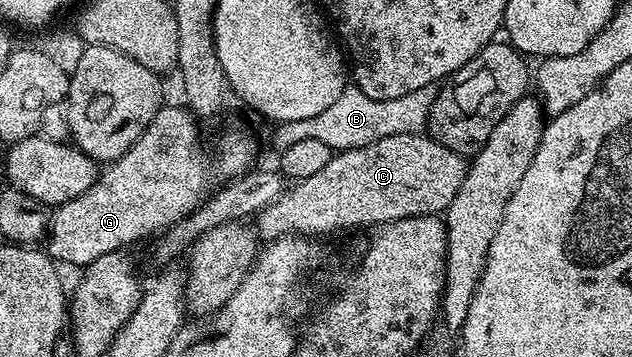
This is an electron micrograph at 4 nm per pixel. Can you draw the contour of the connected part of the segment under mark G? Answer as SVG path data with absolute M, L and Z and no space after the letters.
M168 104L161 107L137 141L117 161L111 162L105 168L108 169L105 173L103 170L97 176L90 191L82 191L78 199L70 199L70 203L55 206L46 234L48 256L60 263L69 261L72 265L83 267L94 263L98 255L127 250L134 241L150 233L159 234L169 225L193 213L206 197L206 161L198 145L196 124L197 120L187 108L179 109L176 105Z

